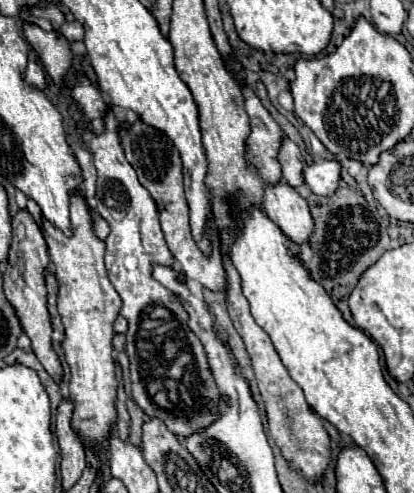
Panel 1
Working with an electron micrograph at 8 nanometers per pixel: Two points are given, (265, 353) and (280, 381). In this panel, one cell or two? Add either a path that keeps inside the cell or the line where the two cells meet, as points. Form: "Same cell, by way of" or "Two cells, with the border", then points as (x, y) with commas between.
Same cell, by way of (269, 369)

